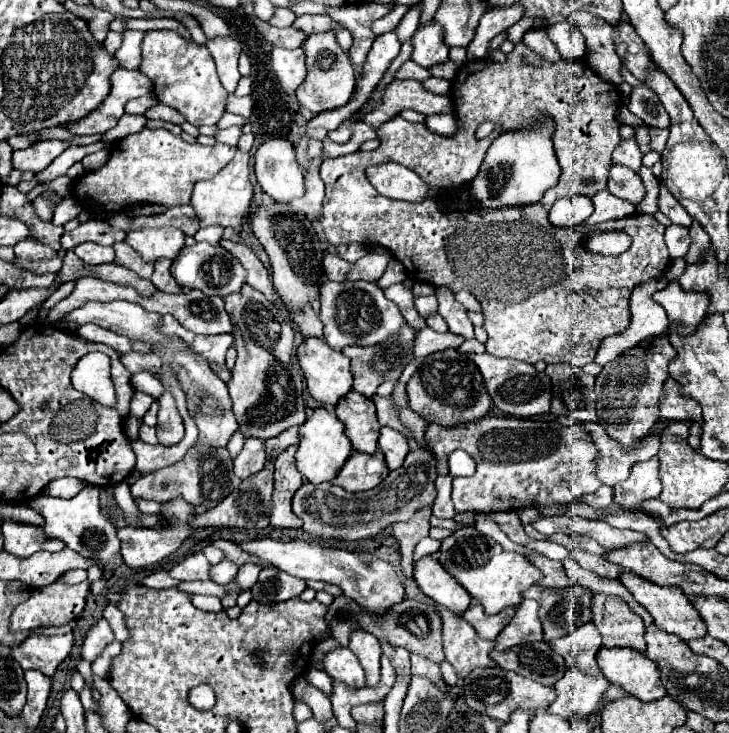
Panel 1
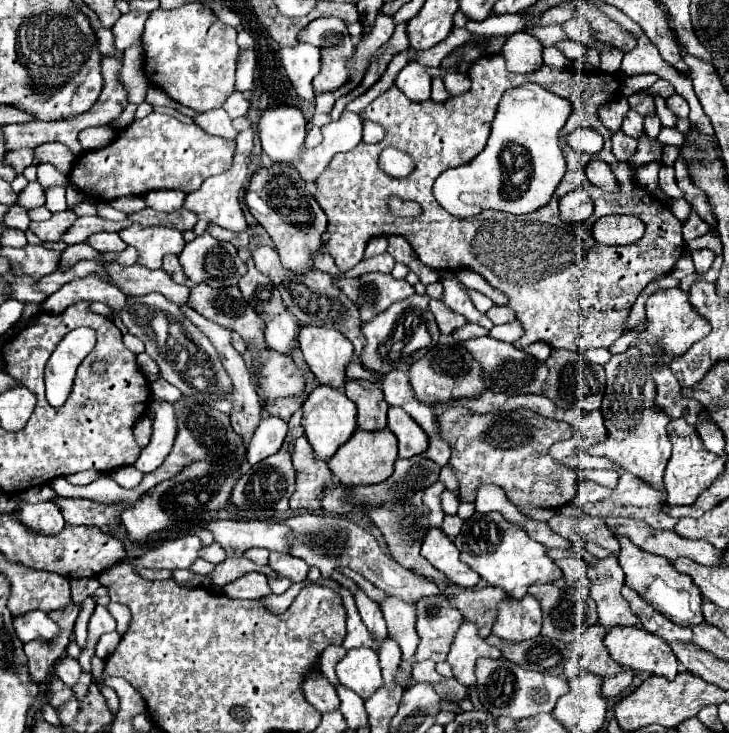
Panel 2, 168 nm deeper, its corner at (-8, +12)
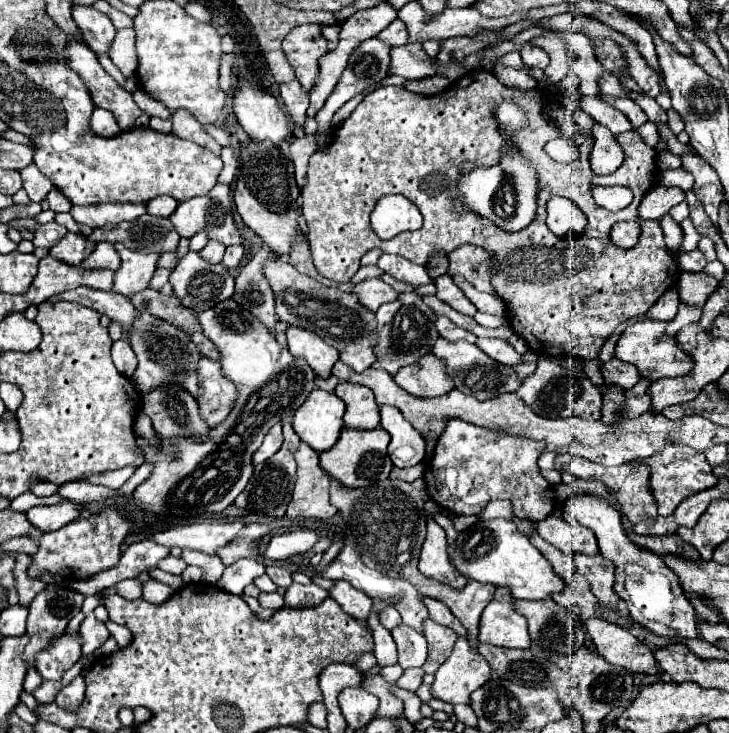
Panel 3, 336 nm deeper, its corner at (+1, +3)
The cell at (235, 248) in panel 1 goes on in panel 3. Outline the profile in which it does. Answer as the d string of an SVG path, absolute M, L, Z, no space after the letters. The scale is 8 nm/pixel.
M266 259L262 267L264 277L268 279L274 297L276 297L276 313L282 321L294 327L302 327L320 335L328 345L336 347L342 353L342 361L350 365L354 371L364 371L370 367L374 359L374 337L376 337L376 319L374 313L364 309L354 293L344 293L340 289L330 289L308 275L298 273L284 259Z

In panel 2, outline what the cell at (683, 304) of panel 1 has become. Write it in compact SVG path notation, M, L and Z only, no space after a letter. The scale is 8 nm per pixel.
M671 288L671 290L661 290L653 296L647 298L645 304L645 314L647 314L647 326L645 330L637 336L637 340L649 342L649 344L659 344L659 350L669 356L681 356L685 354L697 340L703 340L709 334L709 322L693 310L693 306L687 300L687 294L681 288Z

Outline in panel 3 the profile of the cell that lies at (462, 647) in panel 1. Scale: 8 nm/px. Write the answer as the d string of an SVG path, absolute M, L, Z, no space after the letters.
M458 637L452 655L436 671L432 693L446 703L470 703L470 693L484 685L490 675L488 661L470 647L466 637Z

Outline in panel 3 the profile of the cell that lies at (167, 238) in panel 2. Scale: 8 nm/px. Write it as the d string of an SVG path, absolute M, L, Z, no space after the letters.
M116 243L116 251L120 253L120 267L116 271L116 281L112 291L122 295L132 295L150 285L150 279L156 271L160 253L144 253L126 249L122 243Z

